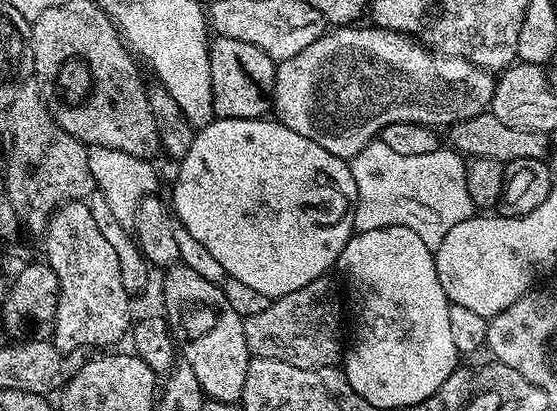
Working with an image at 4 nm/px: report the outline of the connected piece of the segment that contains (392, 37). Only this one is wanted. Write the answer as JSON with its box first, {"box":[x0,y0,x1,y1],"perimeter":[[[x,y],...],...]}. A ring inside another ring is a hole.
{"box":[273,24,497,159],"perimeter":[[[343,24],[338,28],[328,29],[320,34],[317,40],[313,40],[313,44],[309,44],[309,48],[301,48],[301,52],[297,52],[297,56],[287,58],[285,61],[278,63],[275,68],[275,93],[273,95],[273,114],[278,121],[284,126],[293,128],[293,132],[301,132],[301,136],[305,136],[309,140],[313,140],[313,144],[321,144],[321,148],[325,148],[325,152],[333,152],[333,156],[338,158],[353,159],[357,156],[357,152],[361,152],[361,148],[365,148],[370,142],[376,141],[379,133],[385,128],[389,128],[389,124],[397,124],[398,122],[416,122],[422,126],[432,128],[450,127],[456,122],[461,122],[466,118],[475,117],[477,114],[486,111],[491,104],[491,97],[495,91],[497,81],[496,75],[492,71],[476,66],[470,60],[462,60],[463,62],[446,62],[443,58],[438,58],[435,54],[430,54],[422,41],[414,42],[411,36],[403,32],[396,32],[386,28],[372,28],[370,25],[359,26],[360,24]]]}

